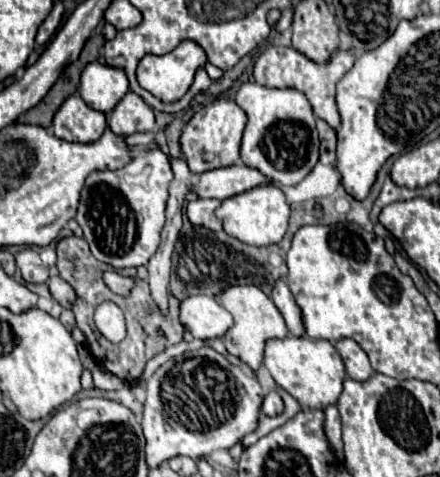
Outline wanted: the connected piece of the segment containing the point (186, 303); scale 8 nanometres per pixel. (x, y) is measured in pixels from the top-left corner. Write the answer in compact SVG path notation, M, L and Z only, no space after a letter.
M196 295L182 301L180 323L194 339L222 339L232 327L232 315L214 297Z

